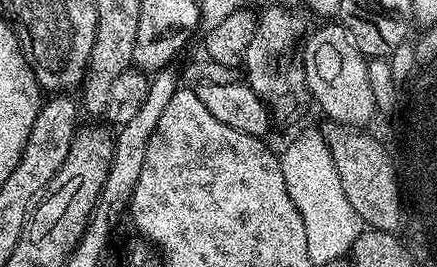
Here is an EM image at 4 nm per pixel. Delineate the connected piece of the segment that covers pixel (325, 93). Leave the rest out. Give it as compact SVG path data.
M340 22L314 27L303 45L309 95L328 119L353 128L368 126L376 116L375 97L368 81L369 60L355 46L345 25Z

